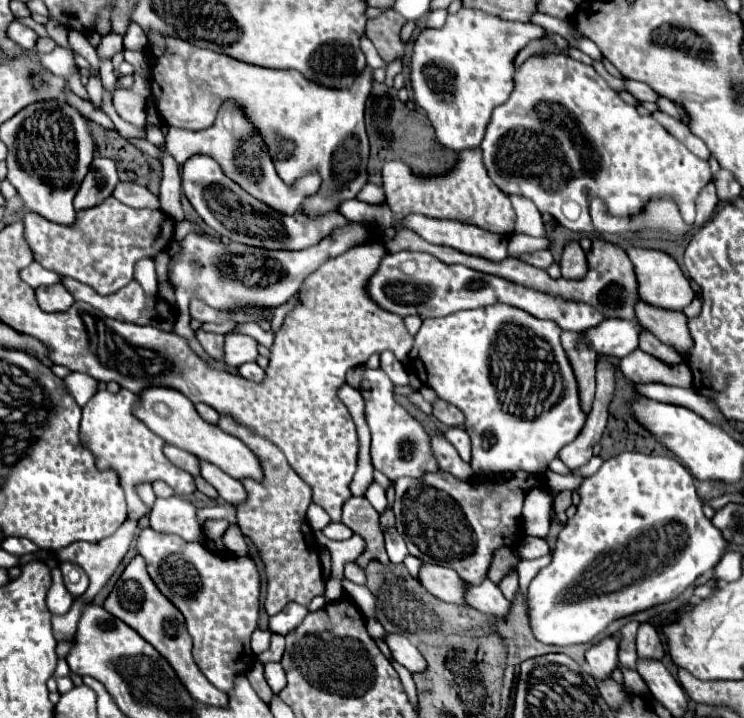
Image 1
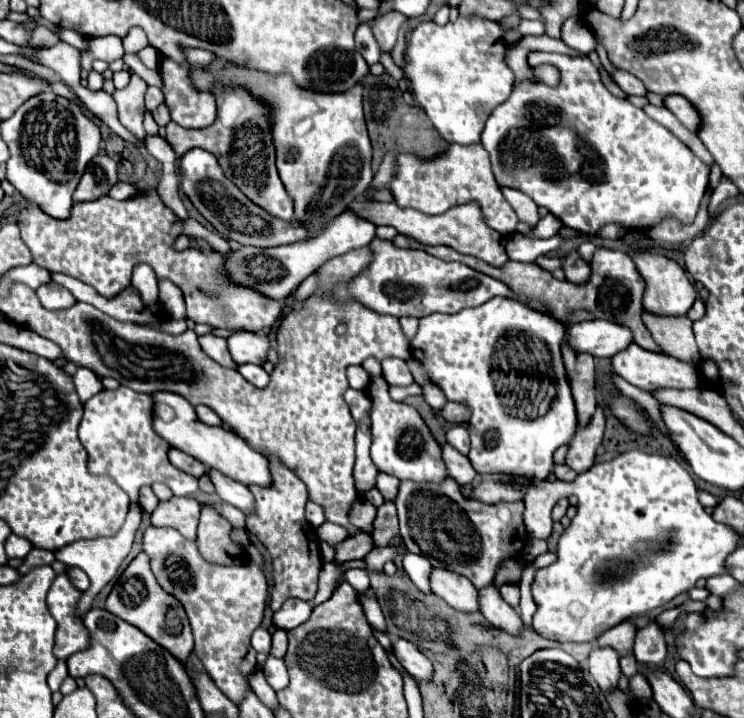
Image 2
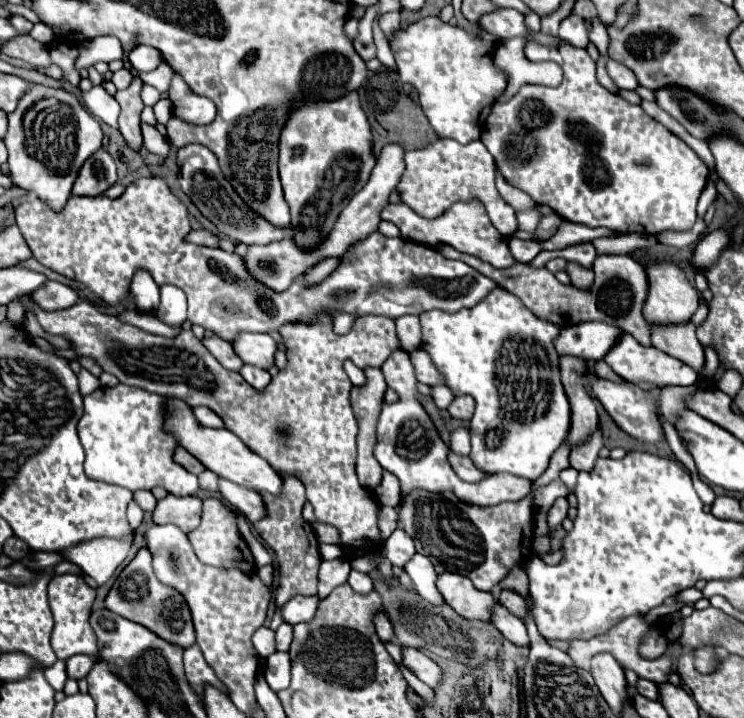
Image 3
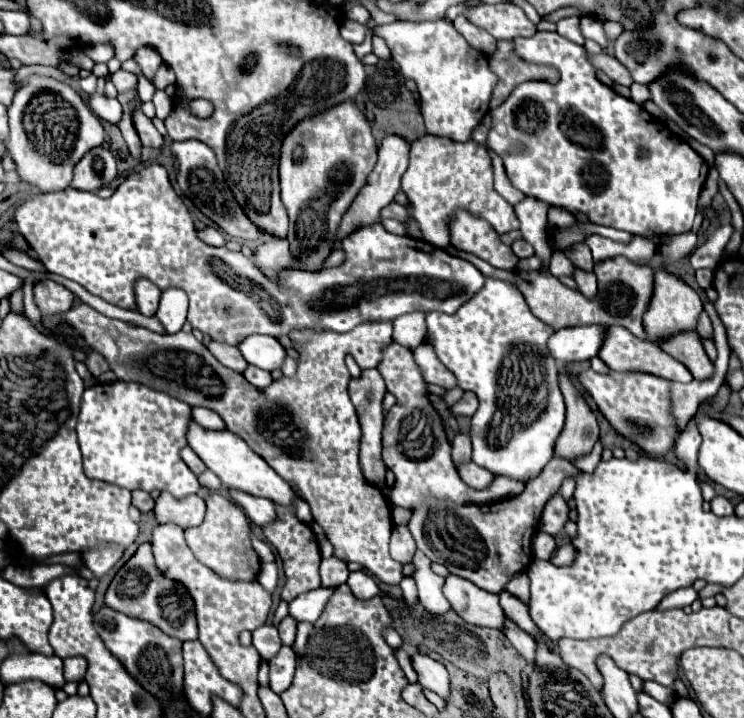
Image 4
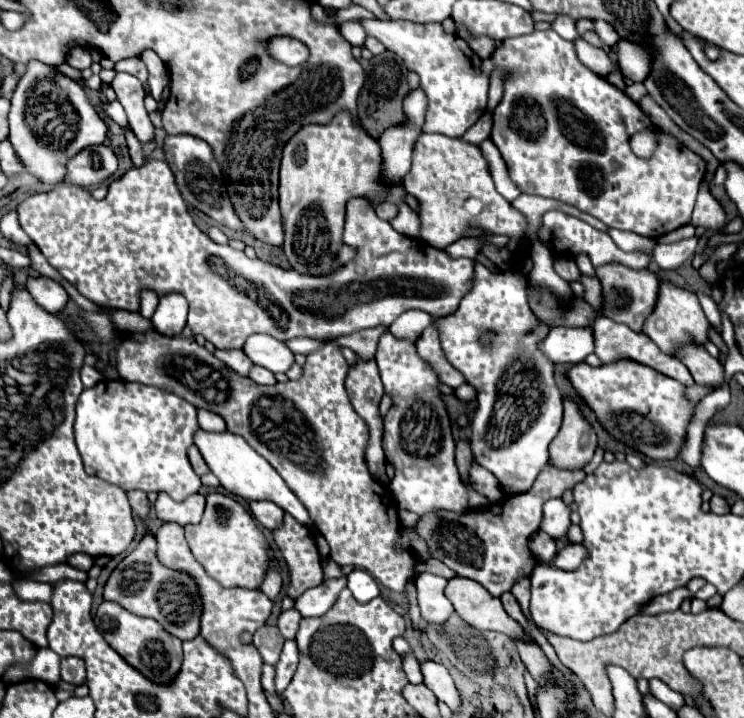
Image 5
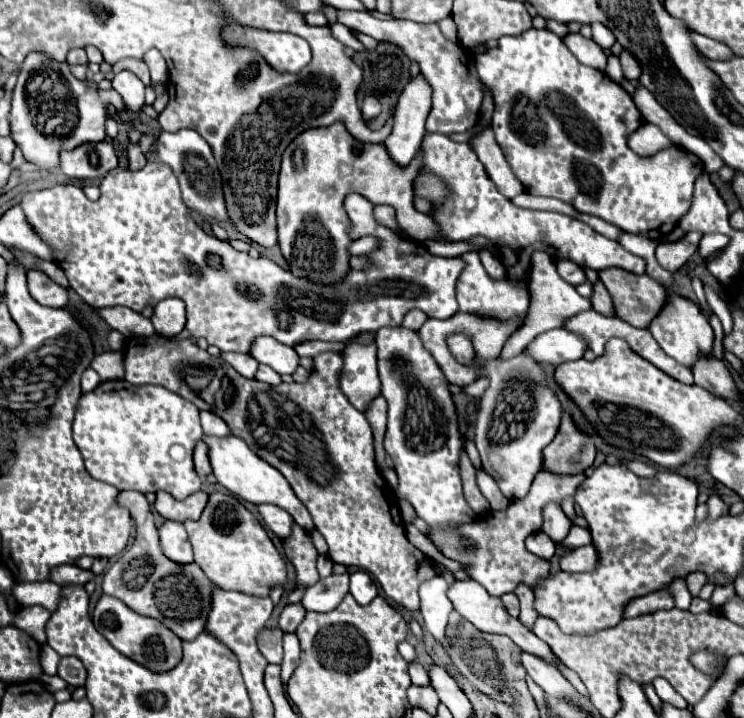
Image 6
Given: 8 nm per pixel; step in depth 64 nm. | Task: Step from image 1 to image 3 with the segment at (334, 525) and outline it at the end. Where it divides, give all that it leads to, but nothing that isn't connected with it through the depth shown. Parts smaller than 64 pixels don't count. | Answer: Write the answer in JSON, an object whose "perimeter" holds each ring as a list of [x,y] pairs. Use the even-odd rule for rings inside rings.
{"perimeter":[[[316,522],[316,524],[312,524],[312,526],[314,526],[320,542],[340,544],[340,532],[338,532],[338,528],[334,528],[334,526],[330,526],[330,524],[322,524],[322,522]]]}

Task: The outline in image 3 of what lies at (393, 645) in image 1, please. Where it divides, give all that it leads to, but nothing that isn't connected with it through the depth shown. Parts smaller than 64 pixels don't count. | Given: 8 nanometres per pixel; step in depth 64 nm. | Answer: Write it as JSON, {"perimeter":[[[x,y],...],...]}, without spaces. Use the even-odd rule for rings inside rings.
{"perimeter":[[[402,648],[402,662],[412,674],[416,674],[430,688],[436,688],[436,682],[440,682],[440,668],[434,664],[434,660],[430,660],[420,650]]]}

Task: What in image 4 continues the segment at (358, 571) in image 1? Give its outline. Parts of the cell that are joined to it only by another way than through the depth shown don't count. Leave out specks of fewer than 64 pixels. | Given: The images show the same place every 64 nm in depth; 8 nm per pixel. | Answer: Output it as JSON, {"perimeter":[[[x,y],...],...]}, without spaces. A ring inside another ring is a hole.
{"perimeter":[[[360,570],[360,572],[350,572],[346,584],[348,584],[350,590],[354,592],[354,596],[360,598],[360,600],[368,600],[368,598],[380,594],[378,584],[376,584],[374,578],[372,578],[368,572],[364,572],[364,570]]]}

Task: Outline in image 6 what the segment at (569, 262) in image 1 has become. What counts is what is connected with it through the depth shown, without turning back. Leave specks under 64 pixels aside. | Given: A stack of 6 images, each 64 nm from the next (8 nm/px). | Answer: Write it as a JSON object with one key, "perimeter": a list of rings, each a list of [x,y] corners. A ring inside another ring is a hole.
{"perimeter":[[[600,280],[594,284],[594,292],[590,296],[590,302],[592,302],[592,308],[602,314],[602,316],[612,316],[612,302],[610,302],[610,296],[608,296],[608,290],[606,288],[598,288],[598,286],[604,286]]]}

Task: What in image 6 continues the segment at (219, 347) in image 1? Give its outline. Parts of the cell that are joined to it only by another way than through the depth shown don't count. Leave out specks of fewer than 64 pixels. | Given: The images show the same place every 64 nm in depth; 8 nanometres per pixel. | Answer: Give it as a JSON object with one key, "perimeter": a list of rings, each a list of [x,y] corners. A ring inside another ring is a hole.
{"perimeter":[[[226,352],[226,354],[220,354],[220,358],[224,362],[228,362],[244,378],[254,378],[258,364],[256,364],[256,360],[252,360],[252,356],[240,354],[240,352]]]}

